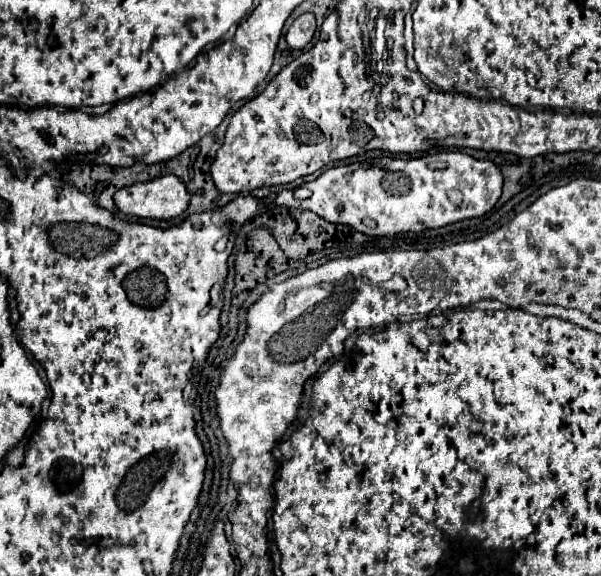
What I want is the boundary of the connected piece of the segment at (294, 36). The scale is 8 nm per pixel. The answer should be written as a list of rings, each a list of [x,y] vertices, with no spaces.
[[[306,12],[292,22],[292,26],[288,28],[288,34],[286,34],[286,42],[290,48],[304,48],[312,40],[314,32],[316,32],[314,14]]]

